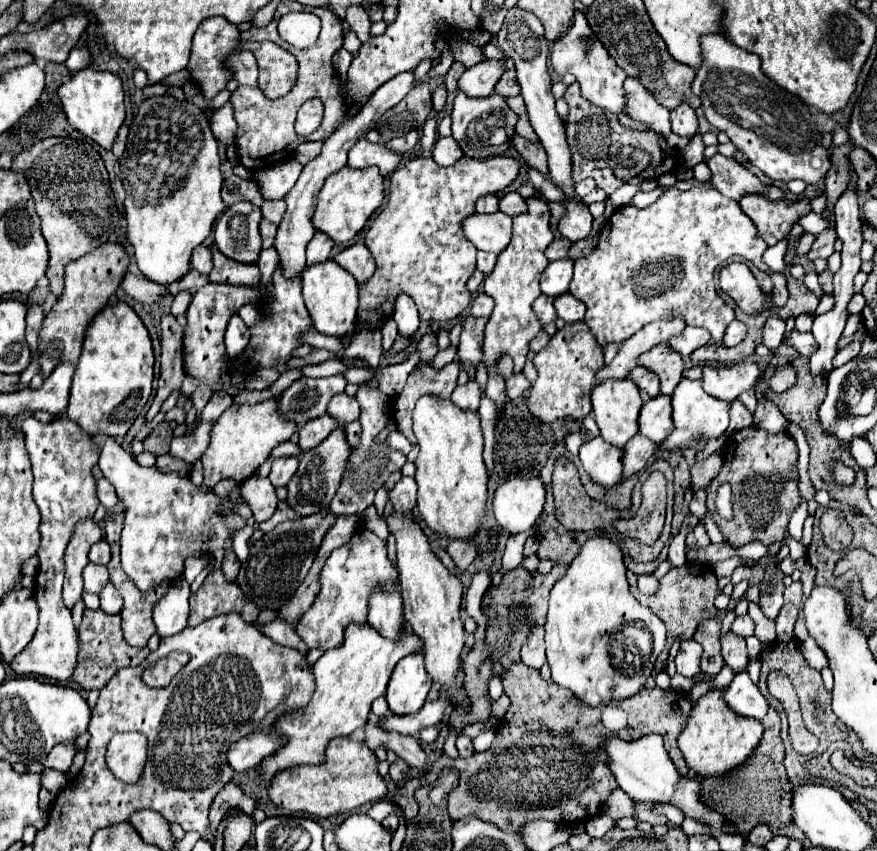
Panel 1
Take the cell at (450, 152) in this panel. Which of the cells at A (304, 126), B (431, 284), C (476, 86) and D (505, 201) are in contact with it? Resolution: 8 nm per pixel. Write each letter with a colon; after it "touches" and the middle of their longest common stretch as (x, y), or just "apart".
A: apart
B: touches (444, 166)
C: apart
D: apart

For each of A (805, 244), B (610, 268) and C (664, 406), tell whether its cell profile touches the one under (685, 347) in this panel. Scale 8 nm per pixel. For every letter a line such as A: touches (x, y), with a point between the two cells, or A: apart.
A: apart
B: touches (702, 328)
C: apart

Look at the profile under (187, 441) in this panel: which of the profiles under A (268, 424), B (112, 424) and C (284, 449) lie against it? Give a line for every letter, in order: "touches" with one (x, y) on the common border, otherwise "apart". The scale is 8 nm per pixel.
A: touches (207, 444)
B: apart
C: apart

